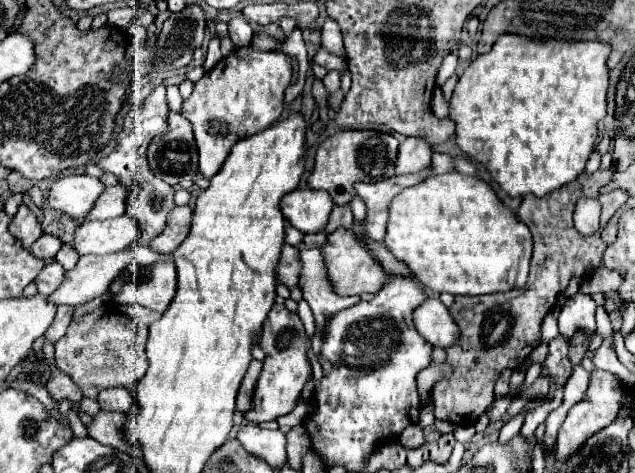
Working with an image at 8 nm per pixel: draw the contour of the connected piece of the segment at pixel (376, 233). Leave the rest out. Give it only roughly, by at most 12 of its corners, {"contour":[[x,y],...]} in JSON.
{"contour":[[432,170],[392,176],[374,184],[356,182],[366,202],[366,234],[380,242],[388,204],[402,188],[414,186]]}

